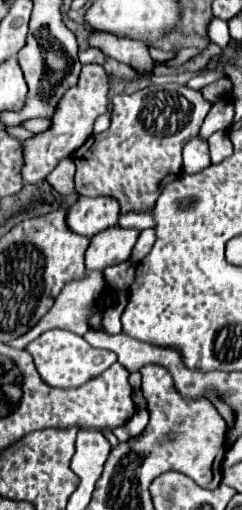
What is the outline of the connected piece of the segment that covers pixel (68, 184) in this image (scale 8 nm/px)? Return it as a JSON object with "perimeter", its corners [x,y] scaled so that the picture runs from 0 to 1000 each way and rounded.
{"perimeter":[[[281,308],[281,312],[256,312],[231,331],[198,343],[198,359],[248,378],[248,382],[298,382],[314,378],[314,367],[306,367],[306,339],[314,339],[314,324],[306,316]]]}

